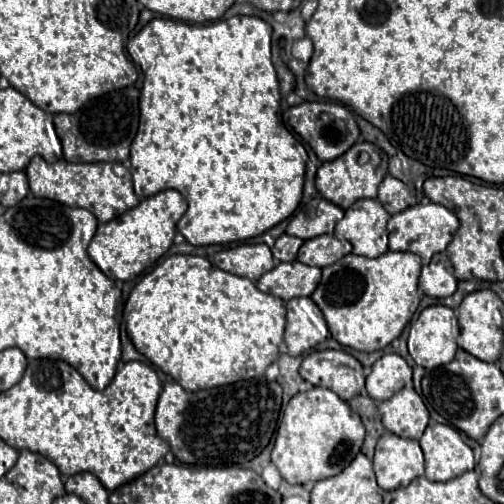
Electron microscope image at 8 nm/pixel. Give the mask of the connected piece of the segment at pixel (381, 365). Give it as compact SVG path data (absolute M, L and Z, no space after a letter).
M387 353L377 359L367 375L367 393L375 401L385 401L411 381L411 367L399 353Z

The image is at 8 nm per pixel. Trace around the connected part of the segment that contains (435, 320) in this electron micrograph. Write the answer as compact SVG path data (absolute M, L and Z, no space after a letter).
M431 305L411 323L409 353L413 361L425 369L435 369L453 361L457 353L455 343L455 313L443 305Z

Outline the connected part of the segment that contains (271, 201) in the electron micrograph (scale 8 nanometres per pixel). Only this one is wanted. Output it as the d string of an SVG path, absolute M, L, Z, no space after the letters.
M237 15L231 19L198 25L173 21L173 19L153 19L127 43L127 51L133 63L139 65L145 75L141 99L139 99L139 109L141 109L139 131L130 147L131 176L135 193L137 197L145 199L149 195L155 195L161 189L177 189L189 203L189 209L178 222L177 230L183 233L183 237L191 245L233 243L233 241L257 237L265 233L267 229L275 227L277 223L281 223L283 219L291 217L302 199L308 154L302 144L287 131L287 127L281 123L281 117L279 117L281 95L279 95L275 67L271 63L271 31L273 29L269 23L265 23L259 17L247 17L247 15Z

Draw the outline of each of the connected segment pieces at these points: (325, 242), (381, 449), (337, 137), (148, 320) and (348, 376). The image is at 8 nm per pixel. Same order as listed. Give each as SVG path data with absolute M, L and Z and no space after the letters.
M319 235L315 239L309 239L301 245L297 259L305 265L315 265L315 267L327 267L351 253L351 243L349 241L339 241L333 235Z
M385 433L377 441L373 469L379 487L385 491L409 485L415 477L423 475L423 451L419 441Z
M305 101L301 105L289 107L285 111L285 119L289 125L301 135L301 139L315 151L321 161L333 161L349 151L359 139L359 127L351 115L351 111L341 103L331 101Z
M169 255L133 287L123 319L139 353L169 373L185 391L197 391L263 375L279 357L285 313L285 303L279 297L259 291L247 277L221 271L199 255Z
M335 349L309 353L299 367L299 375L315 387L335 391L345 401L365 388L363 365L353 355Z

